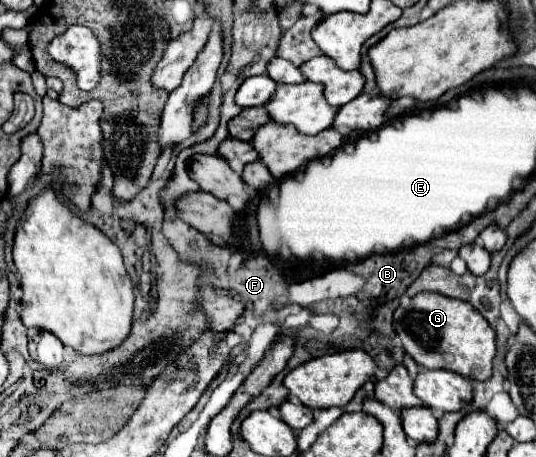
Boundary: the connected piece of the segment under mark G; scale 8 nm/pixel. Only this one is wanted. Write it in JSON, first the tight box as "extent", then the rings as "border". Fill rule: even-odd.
{"extent":[394,292,496,380],"border":[[[422,292],[412,298],[410,310],[400,308],[394,312],[394,332],[402,338],[406,354],[424,368],[450,370],[470,380],[488,380],[492,376],[496,332],[488,320],[464,300]]]}

